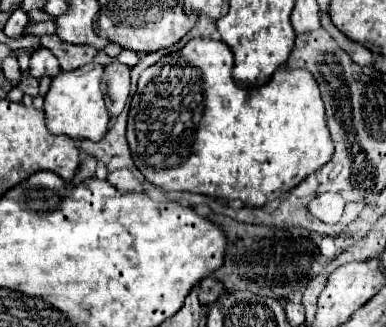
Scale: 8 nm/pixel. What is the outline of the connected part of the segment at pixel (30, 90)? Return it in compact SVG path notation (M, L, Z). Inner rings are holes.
M22 75L22 81L20 81L20 85L18 85L26 95L30 95L30 97L36 97L38 95L38 79L34 79L34 77L30 77L30 75Z

